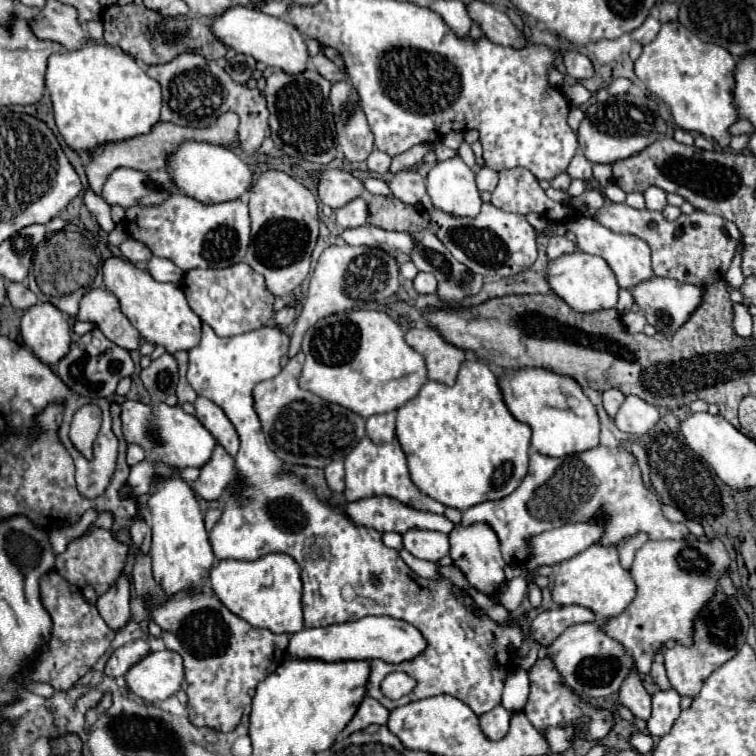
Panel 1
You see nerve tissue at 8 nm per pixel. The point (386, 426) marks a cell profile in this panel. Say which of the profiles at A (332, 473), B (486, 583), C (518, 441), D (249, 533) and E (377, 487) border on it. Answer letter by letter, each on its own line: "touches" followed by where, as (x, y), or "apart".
A: apart
B: apart
C: touches (395, 423)
D: apart
E: touches (378, 443)

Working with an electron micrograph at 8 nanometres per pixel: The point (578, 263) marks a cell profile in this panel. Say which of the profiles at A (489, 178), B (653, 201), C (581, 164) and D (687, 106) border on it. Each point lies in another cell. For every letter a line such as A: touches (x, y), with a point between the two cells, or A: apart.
A: apart
B: apart
C: apart
D: apart

